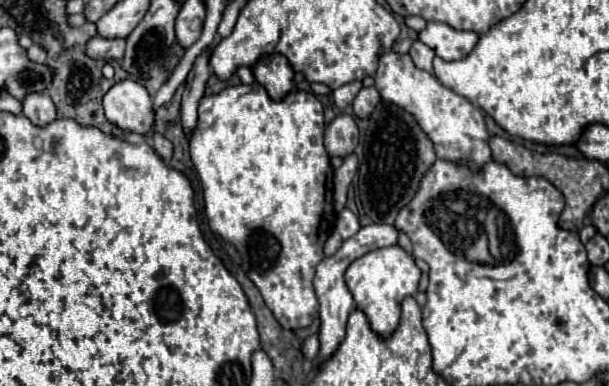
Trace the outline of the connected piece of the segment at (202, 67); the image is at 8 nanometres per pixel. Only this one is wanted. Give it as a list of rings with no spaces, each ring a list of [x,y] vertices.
[[[211,44],[203,54],[197,56],[197,60],[193,62],[193,68],[187,76],[187,86],[183,92],[183,100],[181,100],[181,120],[183,120],[183,128],[185,134],[191,134],[191,128],[195,128],[195,120],[197,120],[197,106],[201,96],[205,94],[205,82],[211,74],[211,66],[209,66],[209,56],[215,44]]]

